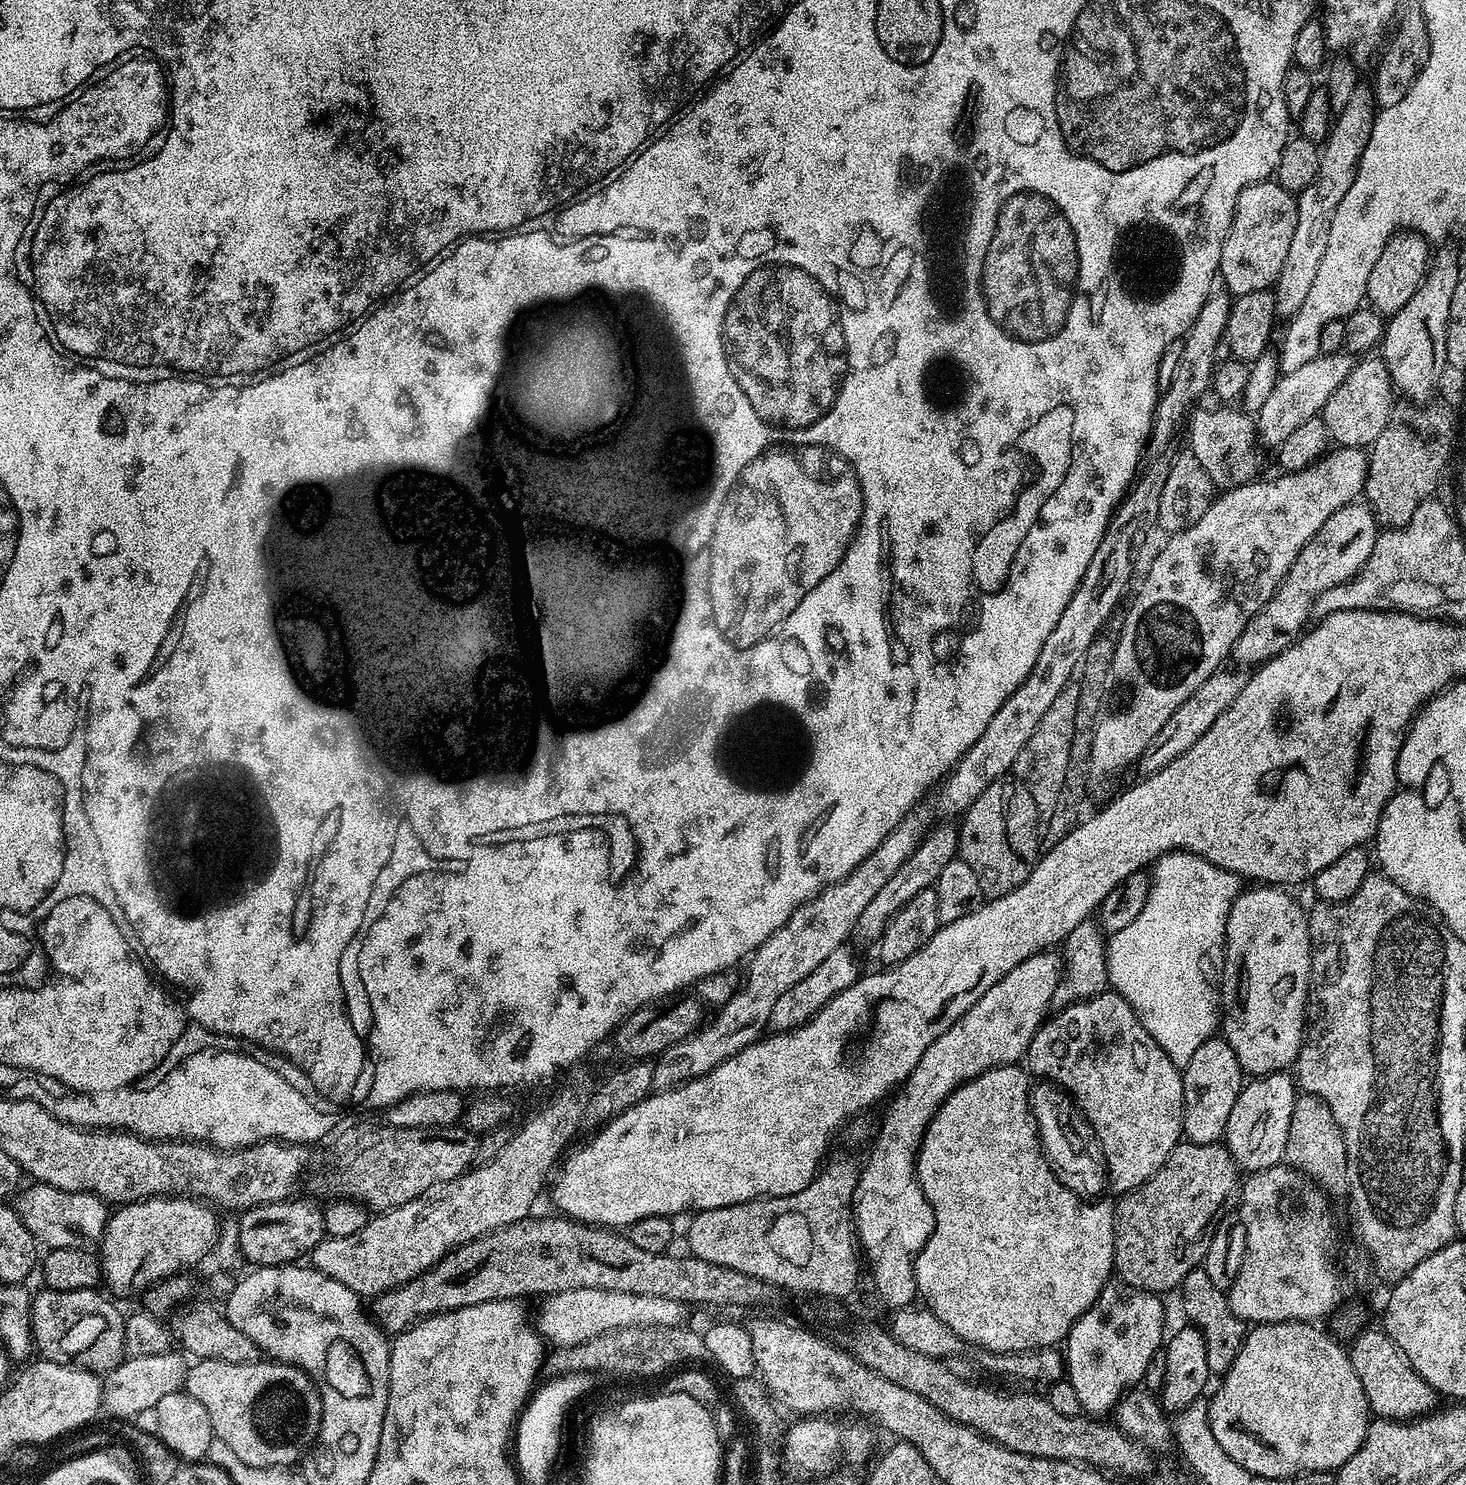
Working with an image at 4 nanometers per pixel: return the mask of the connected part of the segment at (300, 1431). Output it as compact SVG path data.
M261 1358L251 1364L196 1360L188 1369L183 1391L190 1398L198 1398L198 1402L202 1402L206 1414L210 1414L213 1437L226 1442L226 1446L230 1446L230 1450L234 1450L234 1454L238 1454L246 1466L292 1468L299 1465L320 1434L320 1388L317 1381L294 1364L281 1364L268 1358Z

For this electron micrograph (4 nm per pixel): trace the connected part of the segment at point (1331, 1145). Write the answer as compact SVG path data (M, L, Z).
M1307 1094L1297 1095L1294 1114L1290 1114L1290 1134L1286 1134L1284 1160L1289 1168L1298 1169L1329 1193L1347 1193L1346 1142L1330 1106L1326 1106L1322 1098Z

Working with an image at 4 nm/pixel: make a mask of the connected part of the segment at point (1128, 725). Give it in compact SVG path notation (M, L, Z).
M1336 446L1308 468L1304 468L1300 472L1279 475L1273 480L1253 478L1247 484L1238 484L1234 488L1221 491L1212 503L1204 508L1202 518L1198 518L1198 522L1190 525L1185 532L1177 532L1170 536L1165 550L1158 555L1158 558L1154 559L1148 571L1143 573L1144 581L1141 582L1140 589L1137 590L1136 597L1133 598L1132 605L1129 606L1128 613L1124 616L1124 625L1120 628L1120 636L1115 637L1115 652L1111 669L1115 679L1117 676L1118 679L1128 683L1128 688L1132 691L1132 701L1121 712L1112 712L1109 716L1102 717L1097 722L1092 736L1090 735L1086 768L1093 777L1094 775L1112 776L1115 772L1130 767L1131 764L1133 767L1134 762L1139 761L1141 754L1146 750L1146 746L1150 746L1150 742L1154 742L1158 730L1162 730L1162 726L1166 726L1166 722L1170 722L1170 714L1174 714L1174 710L1178 710L1178 706L1182 706L1182 702L1186 702L1186 698L1190 698L1190 694L1194 694L1194 690L1198 690L1198 686L1202 686L1202 682L1210 679L1215 672L1221 671L1223 664L1220 663L1231 657L1232 648L1238 642L1242 630L1246 630L1250 618L1254 618L1254 614L1258 614L1258 610L1264 609L1266 602L1270 602L1270 598L1286 578L1290 566L1298 558L1302 546L1306 546L1306 542L1310 542L1310 538L1314 538L1314 534L1318 534L1318 530L1322 530L1322 522L1326 522L1326 518L1330 518L1330 514L1334 514L1334 510L1353 503L1363 493L1365 478L1368 475L1366 452L1363 448Z

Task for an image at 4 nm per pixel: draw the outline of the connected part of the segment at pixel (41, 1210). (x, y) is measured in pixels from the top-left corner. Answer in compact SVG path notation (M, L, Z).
M39 1182L30 1186L17 1195L16 1209L23 1224L41 1245L56 1249L89 1247L107 1231L110 1210L96 1195L58 1190Z

